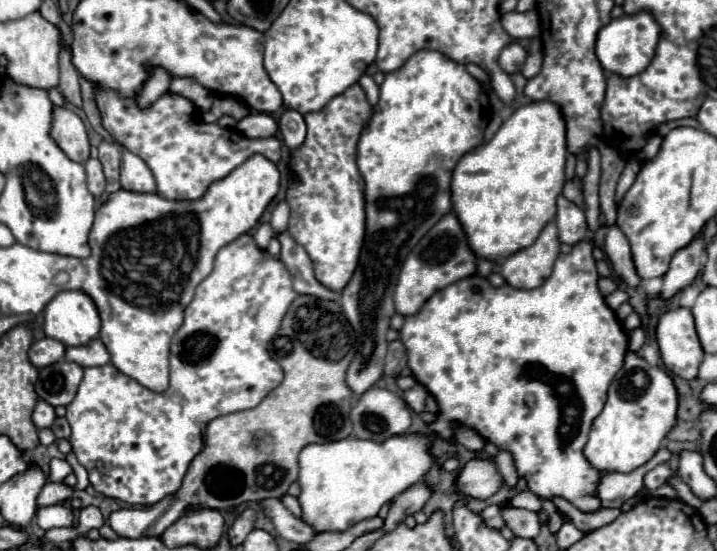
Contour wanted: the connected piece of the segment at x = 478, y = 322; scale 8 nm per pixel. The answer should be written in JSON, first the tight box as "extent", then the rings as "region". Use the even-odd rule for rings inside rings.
{"extent":[399,240,627,512],"region":[[[583,240],[583,242],[575,244],[569,254],[559,254],[551,276],[539,288],[533,288],[533,290],[517,290],[517,288],[511,288],[509,284],[505,284],[501,288],[493,288],[485,278],[479,278],[479,276],[469,276],[465,280],[453,282],[451,286],[443,288],[441,292],[435,292],[431,296],[431,300],[425,302],[425,308],[421,308],[421,312],[417,316],[407,316],[405,324],[399,332],[399,338],[407,348],[407,366],[413,370],[417,382],[423,384],[435,396],[435,400],[439,404],[439,418],[435,424],[431,424],[431,432],[435,432],[441,438],[451,438],[455,424],[461,422],[461,424],[473,428],[475,432],[479,432],[485,440],[495,442],[499,450],[503,450],[503,444],[505,444],[505,450],[509,450],[513,454],[519,476],[527,480],[527,486],[533,494],[545,496],[545,498],[561,496],[561,498],[569,500],[573,506],[577,506],[581,512],[595,512],[601,506],[601,502],[593,496],[593,484],[597,484],[599,472],[585,460],[583,446],[587,440],[587,432],[591,428],[591,420],[601,412],[601,408],[605,404],[607,388],[609,388],[613,376],[619,372],[625,352],[627,352],[627,334],[623,332],[615,312],[605,304],[605,300],[597,288],[599,274],[597,274],[591,252],[593,252],[593,244]]]}

